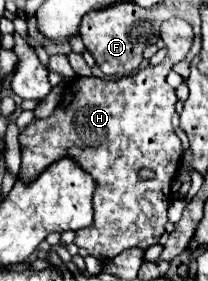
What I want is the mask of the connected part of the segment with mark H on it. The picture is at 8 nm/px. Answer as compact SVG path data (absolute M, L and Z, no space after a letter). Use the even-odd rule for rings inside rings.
M180 18L166 20L162 24L160 36L168 48L168 56L164 62L156 66L140 68L136 74L124 76L120 80L104 80L96 76L78 76L74 82L70 82L64 90L60 106L52 112L52 116L40 120L32 120L20 134L20 148L22 148L22 168L20 176L24 180L36 178L44 168L60 160L62 156L72 156L80 162L80 166L92 174L98 188L94 192L94 224L76 232L76 246L84 248L90 256L98 260L110 260L116 254L138 248L146 250L148 246L156 244L164 232L164 226L168 222L168 206L172 196L172 180L180 168L182 162L182 140L176 136L172 126L174 106L178 102L174 88L166 84L166 74L172 70L172 66L186 56L186 52L192 48L192 28L188 22ZM150 168L154 172L154 178L140 180L140 170Z

